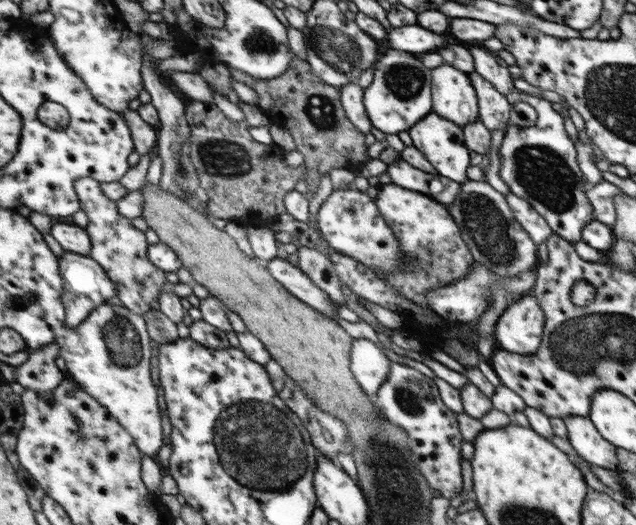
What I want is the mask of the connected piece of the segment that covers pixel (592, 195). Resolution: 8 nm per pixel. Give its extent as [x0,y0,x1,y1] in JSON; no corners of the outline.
[588,180,620,227]

